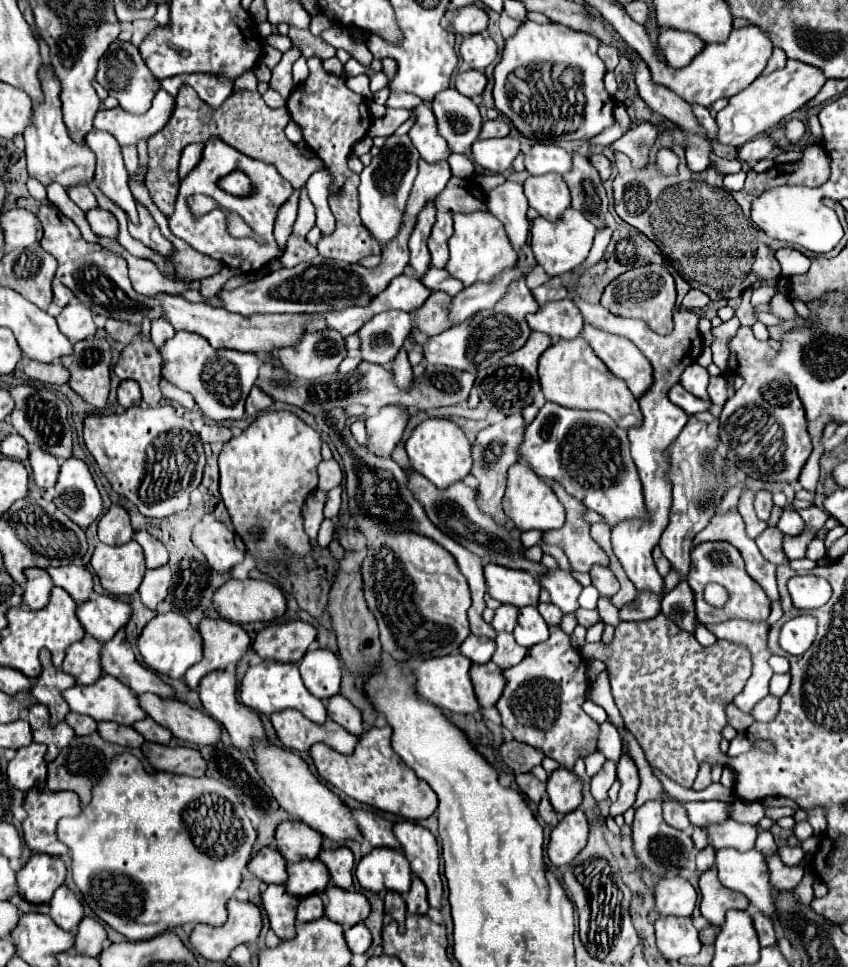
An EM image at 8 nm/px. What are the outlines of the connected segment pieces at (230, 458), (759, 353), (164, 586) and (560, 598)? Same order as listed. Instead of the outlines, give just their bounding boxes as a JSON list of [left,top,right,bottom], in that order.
[[219,410,321,560],[719,326,813,482],[139,566,171,610],[541,568,581,612]]

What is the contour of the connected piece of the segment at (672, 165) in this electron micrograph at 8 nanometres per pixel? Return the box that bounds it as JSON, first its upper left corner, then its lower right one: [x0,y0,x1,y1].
[657,148,679,174]

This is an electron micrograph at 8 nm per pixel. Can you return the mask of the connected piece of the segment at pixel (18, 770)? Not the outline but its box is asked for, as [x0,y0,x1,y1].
[7,744,47,792]

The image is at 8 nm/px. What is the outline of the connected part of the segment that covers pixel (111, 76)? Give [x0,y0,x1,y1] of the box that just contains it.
[97,40,161,114]

